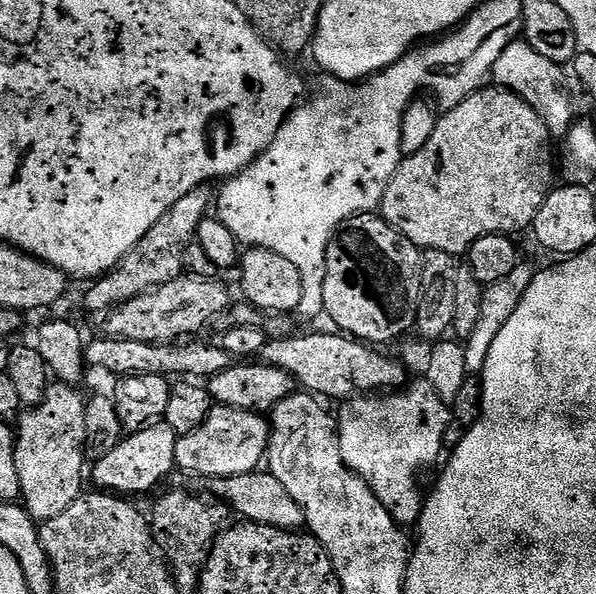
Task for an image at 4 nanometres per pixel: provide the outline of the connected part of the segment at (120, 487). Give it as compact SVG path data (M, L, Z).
M153 422L147 427L125 435L123 440L114 446L114 450L103 453L96 465L91 465L90 480L97 489L109 494L123 494L135 497L135 492L148 492L156 488L176 468L177 434L168 424Z

